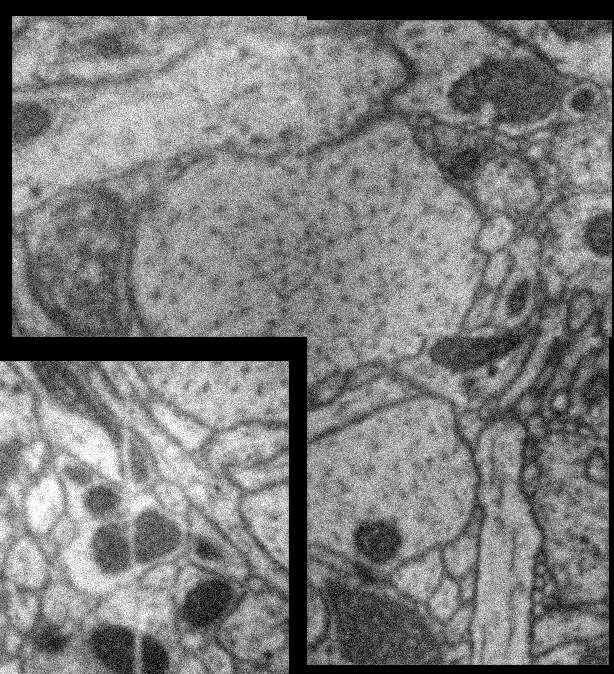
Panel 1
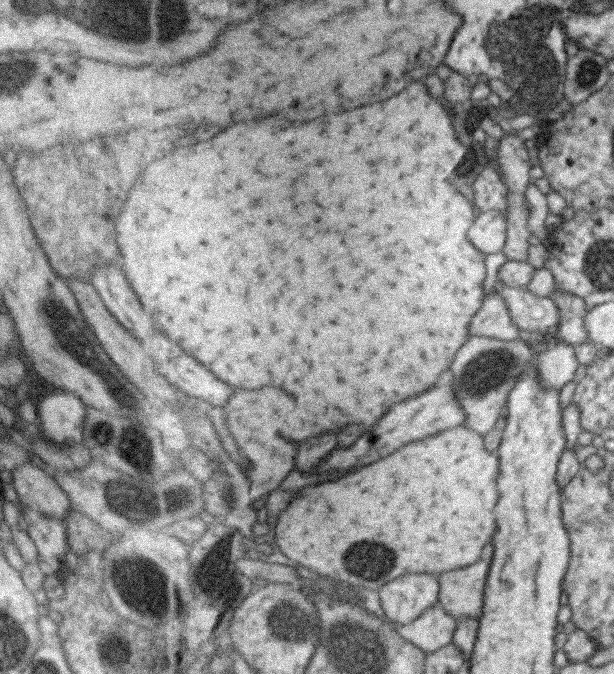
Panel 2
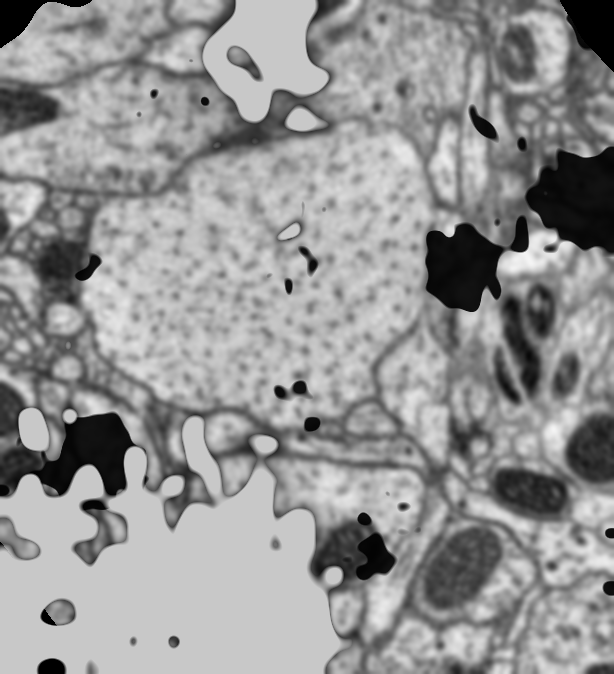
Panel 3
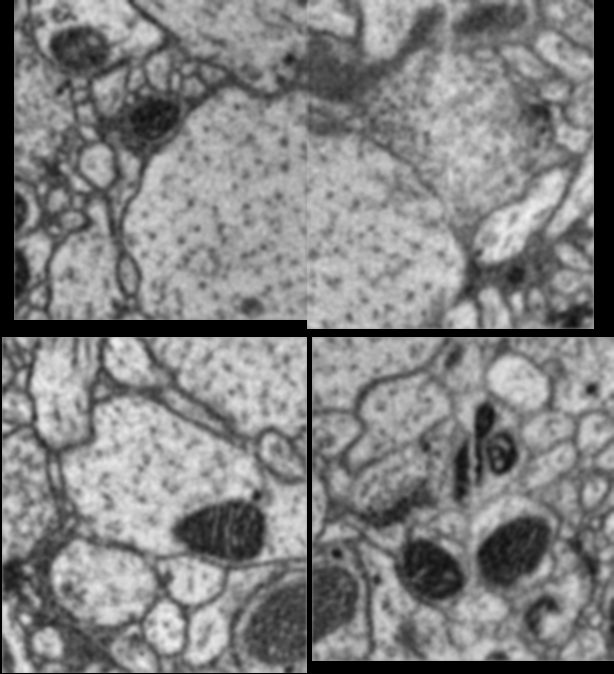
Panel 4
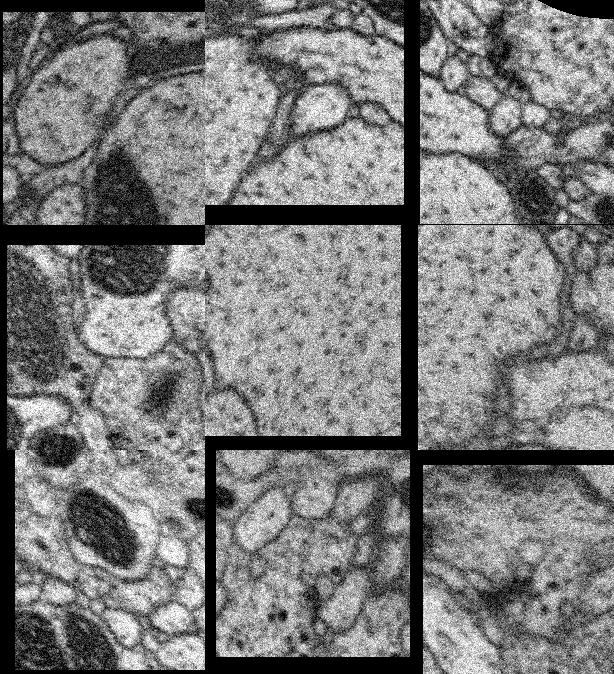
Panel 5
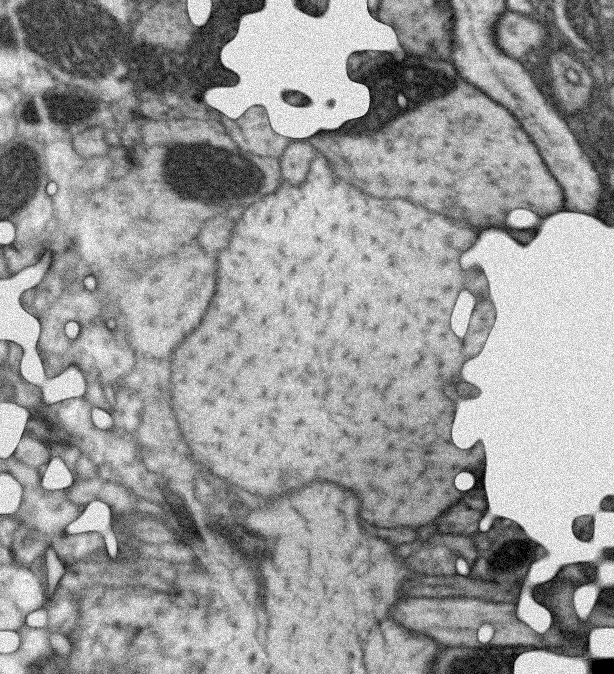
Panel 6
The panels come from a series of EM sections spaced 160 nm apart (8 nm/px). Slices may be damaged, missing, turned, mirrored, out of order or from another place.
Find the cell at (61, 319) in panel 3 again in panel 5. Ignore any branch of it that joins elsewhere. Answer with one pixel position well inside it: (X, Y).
(506, 115)

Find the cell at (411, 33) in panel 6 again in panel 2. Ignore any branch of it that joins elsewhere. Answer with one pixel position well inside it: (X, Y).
(462, 590)

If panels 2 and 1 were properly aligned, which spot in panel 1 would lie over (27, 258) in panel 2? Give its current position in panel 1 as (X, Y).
(36, 290)

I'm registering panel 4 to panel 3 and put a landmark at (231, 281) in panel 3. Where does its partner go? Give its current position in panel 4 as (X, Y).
(288, 228)

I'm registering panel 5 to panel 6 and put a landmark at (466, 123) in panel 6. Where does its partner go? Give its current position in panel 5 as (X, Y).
(182, 107)

